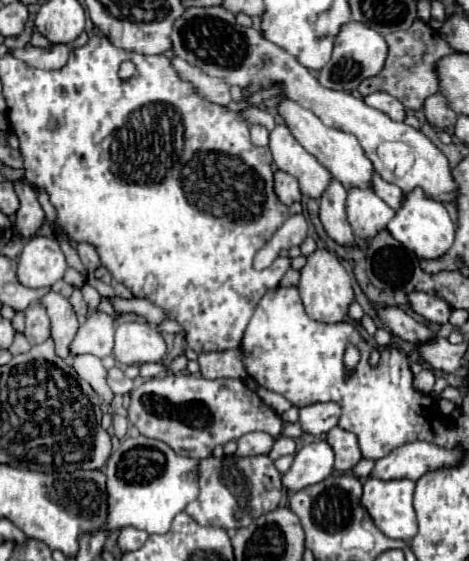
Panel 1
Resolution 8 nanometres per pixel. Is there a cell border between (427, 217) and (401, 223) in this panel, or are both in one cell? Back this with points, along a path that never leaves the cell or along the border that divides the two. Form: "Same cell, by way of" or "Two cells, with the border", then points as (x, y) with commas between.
Same cell, by way of (415, 222)

